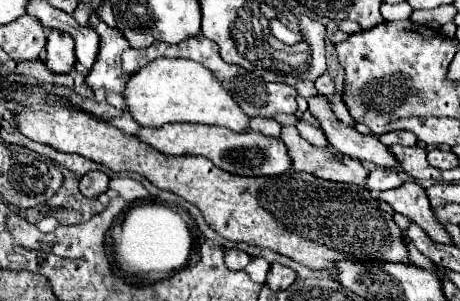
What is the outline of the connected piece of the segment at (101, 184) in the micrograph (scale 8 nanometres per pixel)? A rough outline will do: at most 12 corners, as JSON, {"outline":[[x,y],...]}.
{"outline":[[90,172],[80,178],[84,196],[96,198],[108,190],[104,172]]}

